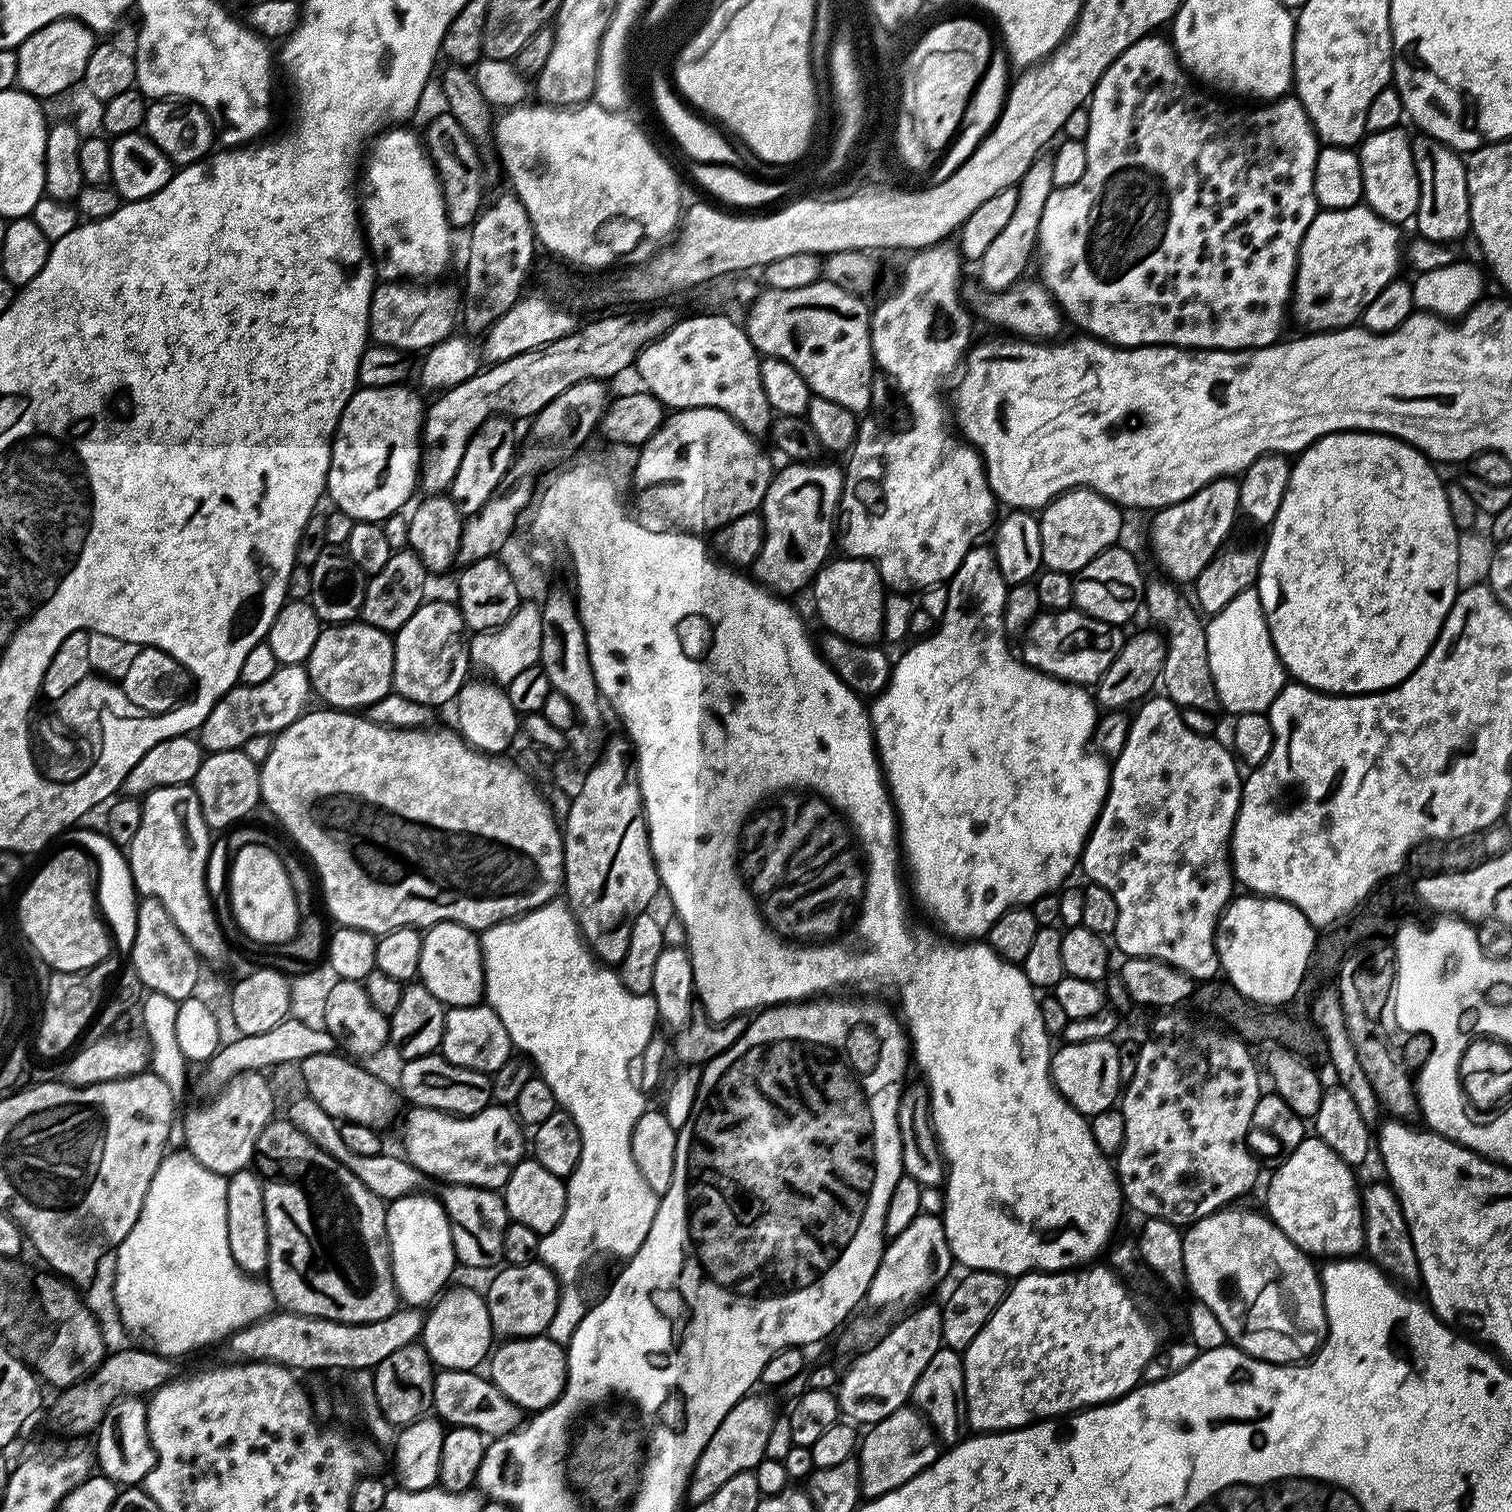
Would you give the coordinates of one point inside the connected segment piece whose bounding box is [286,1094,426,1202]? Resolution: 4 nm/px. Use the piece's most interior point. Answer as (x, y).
(391, 1177)

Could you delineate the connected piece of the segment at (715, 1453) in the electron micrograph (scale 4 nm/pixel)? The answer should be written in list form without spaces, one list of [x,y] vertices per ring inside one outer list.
[[[756,1395],[743,1396],[732,1407],[730,1414],[722,1418],[718,1430],[714,1430],[714,1438],[706,1442],[706,1450],[702,1450],[692,1477],[688,1479],[686,1500],[689,1505],[706,1502],[706,1498],[715,1494],[725,1482],[730,1482],[734,1474],[753,1471],[765,1460],[766,1441],[770,1439],[770,1430],[776,1421],[778,1409],[766,1397]]]

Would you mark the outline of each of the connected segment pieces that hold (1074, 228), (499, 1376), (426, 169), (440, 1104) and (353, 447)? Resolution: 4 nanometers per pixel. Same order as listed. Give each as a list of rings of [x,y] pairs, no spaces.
[[[1149,34],[1144,36],[1138,42],[1134,42],[1128,47],[1121,56],[1119,56],[1111,66],[1102,74],[1102,78],[1096,84],[1092,91],[1090,103],[1087,105],[1088,112],[1088,136],[1083,137],[1086,146],[1086,174],[1074,182],[1074,186],[1065,188],[1053,188],[1050,198],[1046,198],[1046,206],[1042,210],[1042,222],[1036,235],[1038,245],[1038,254],[1040,250],[1040,276],[1045,288],[1056,297],[1057,304],[1060,305],[1060,311],[1064,313],[1069,321],[1077,324],[1077,329],[1083,330],[1089,336],[1095,336],[1096,339],[1105,341],[1113,346],[1121,348],[1143,348],[1149,344],[1166,344],[1173,348],[1186,348],[1189,350],[1211,350],[1221,348],[1227,352],[1238,348],[1265,348],[1271,344],[1277,343],[1281,339],[1280,331],[1284,328],[1284,316],[1289,315],[1290,301],[1292,299],[1292,285],[1296,282],[1296,263],[1298,254],[1302,246],[1302,238],[1314,222],[1318,211],[1316,195],[1314,194],[1314,162],[1318,158],[1322,147],[1319,140],[1316,139],[1316,131],[1312,129],[1310,118],[1302,106],[1302,102],[1294,94],[1280,97],[1278,100],[1261,103],[1259,106],[1248,106],[1252,108],[1227,108],[1224,104],[1219,104],[1212,96],[1207,96],[1204,92],[1199,92],[1195,88],[1193,77],[1189,75],[1183,64],[1176,56],[1176,49],[1172,47],[1167,39],[1164,40],[1160,34]]]
[[[521,1336],[497,1343],[490,1353],[486,1372],[494,1386],[529,1413],[550,1406],[564,1392],[564,1375],[568,1372],[565,1349],[549,1336]]]
[[[392,126],[381,131],[371,141],[366,167],[362,172],[362,184],[363,180],[362,227],[368,251],[375,260],[377,277],[384,282],[432,282],[428,280],[442,275],[452,260],[454,229],[448,221],[444,187],[440,184],[436,166],[432,163],[432,157],[428,155],[428,149],[421,137],[417,133],[415,136],[414,133],[407,132],[404,126]]]
[[[442,1054],[406,1060],[399,1066],[398,1092],[409,1105],[449,1112],[451,1116],[473,1116],[493,1103],[493,1081],[489,1073],[454,1066],[454,1062],[450,1062]]]
[[[403,383],[391,384],[390,386],[382,386],[381,388],[357,387],[356,392],[350,398],[350,402],[346,402],[346,410],[342,414],[342,418],[336,427],[336,436],[332,439],[332,457],[330,458],[330,470],[328,471],[328,483],[326,485],[327,495],[332,495],[332,500],[339,511],[345,512],[352,516],[353,521],[371,520],[373,522],[383,522],[388,516],[399,513],[418,488],[418,477],[420,475],[420,450],[422,447],[422,429],[424,426],[424,413],[426,411],[425,401],[420,401],[410,389],[404,388]]]

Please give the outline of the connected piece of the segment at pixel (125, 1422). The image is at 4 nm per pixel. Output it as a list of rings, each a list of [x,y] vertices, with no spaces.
[[[124,1396],[110,1405],[102,1418],[99,1428],[94,1433],[96,1448],[94,1444],[94,1464],[99,1475],[110,1478],[118,1486],[140,1486],[143,1485],[146,1474],[154,1470],[156,1451],[148,1437],[148,1405],[139,1396]]]

